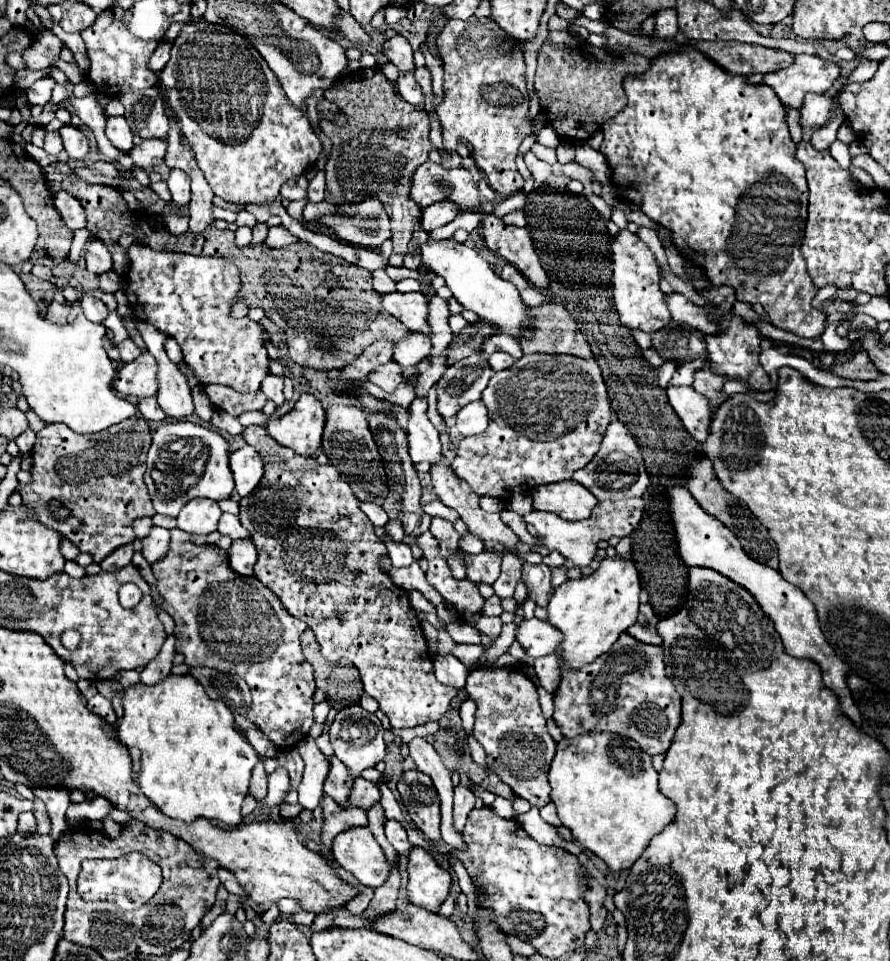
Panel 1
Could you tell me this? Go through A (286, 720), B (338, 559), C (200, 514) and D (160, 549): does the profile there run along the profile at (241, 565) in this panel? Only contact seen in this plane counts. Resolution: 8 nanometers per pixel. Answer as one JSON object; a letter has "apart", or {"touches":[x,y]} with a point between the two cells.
{"A":{"touches":[233,571]},"B":{"touches":[256,555]},"C":"apart","D":"apart"}

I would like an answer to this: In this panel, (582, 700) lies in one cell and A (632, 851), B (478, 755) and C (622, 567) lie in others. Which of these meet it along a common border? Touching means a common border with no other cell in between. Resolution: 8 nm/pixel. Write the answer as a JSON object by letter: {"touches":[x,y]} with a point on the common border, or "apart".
{"A":{"touches":[617,734]},"B":"apart","C":{"touches":[596,658]}}

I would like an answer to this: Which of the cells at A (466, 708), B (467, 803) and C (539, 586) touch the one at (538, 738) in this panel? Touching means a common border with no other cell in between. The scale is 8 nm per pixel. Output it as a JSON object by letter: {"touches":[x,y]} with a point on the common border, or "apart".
{"A":{"touches":[475,713]},"B":"apart","C":"apart"}

